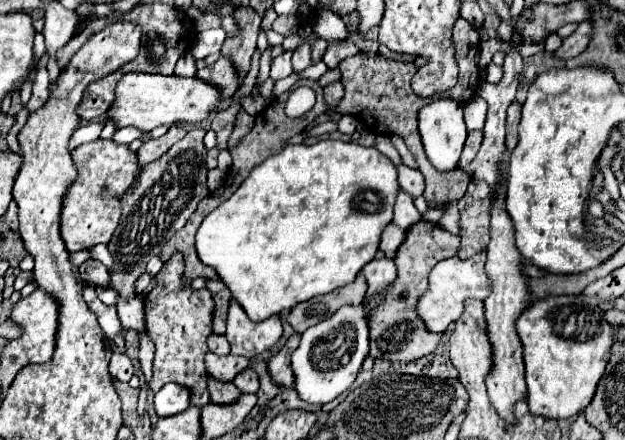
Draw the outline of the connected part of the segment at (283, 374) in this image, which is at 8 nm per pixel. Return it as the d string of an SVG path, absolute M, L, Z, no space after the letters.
M293 333L289 337L289 341L285 343L285 347L269 359L269 373L283 387L291 387L295 381L293 369L291 369L291 353L299 347L299 339L301 339L301 335Z

